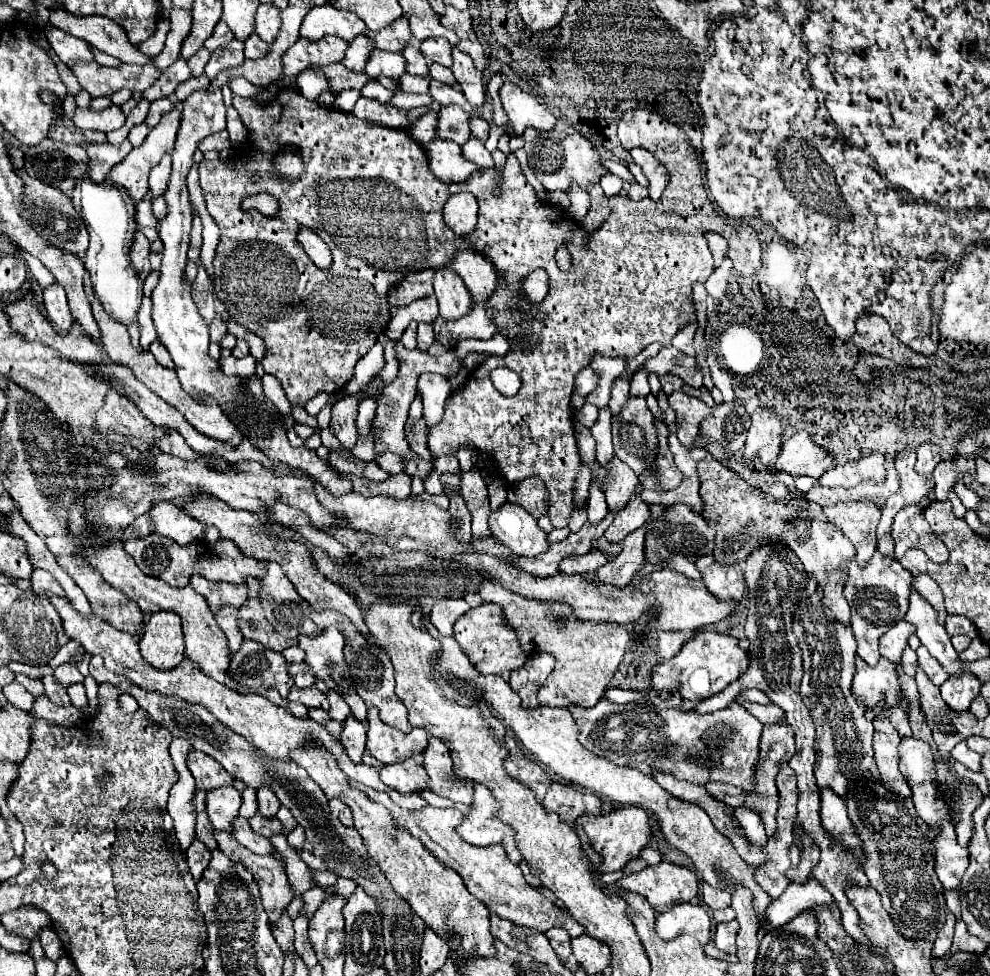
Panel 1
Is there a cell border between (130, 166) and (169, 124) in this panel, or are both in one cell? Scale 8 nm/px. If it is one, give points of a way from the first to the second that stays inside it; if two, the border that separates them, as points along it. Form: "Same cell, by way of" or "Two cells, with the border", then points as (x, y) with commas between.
Same cell, by way of (150, 148)

